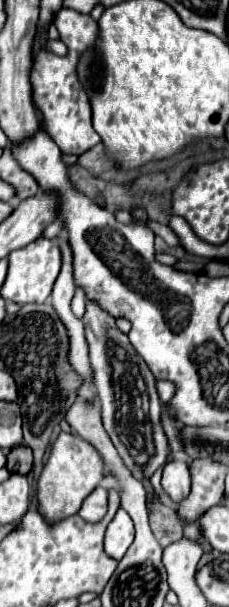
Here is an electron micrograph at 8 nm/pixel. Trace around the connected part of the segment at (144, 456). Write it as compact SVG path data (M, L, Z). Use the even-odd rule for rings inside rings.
M86 299L86 313L82 323L106 431L110 433L114 447L118 453L122 453L122 459L134 477L150 477L160 465L166 463L168 455L168 441L160 425L160 397L156 393L156 379L130 345L128 335L116 327L116 319L96 301Z

